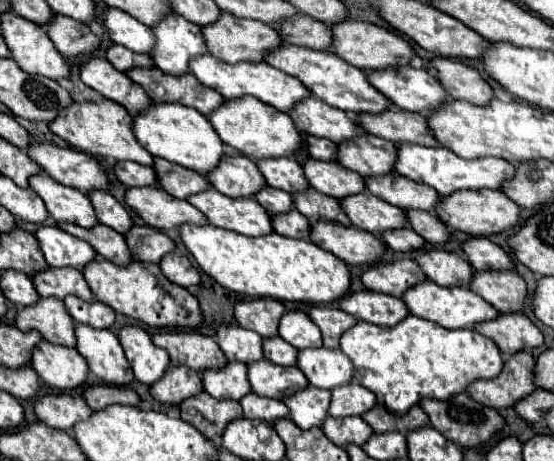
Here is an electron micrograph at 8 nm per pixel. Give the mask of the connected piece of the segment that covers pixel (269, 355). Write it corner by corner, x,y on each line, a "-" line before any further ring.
270,337
262,341
262,349
264,349
264,357
276,365
296,365
296,349
292,345
288,345
284,339
280,337

